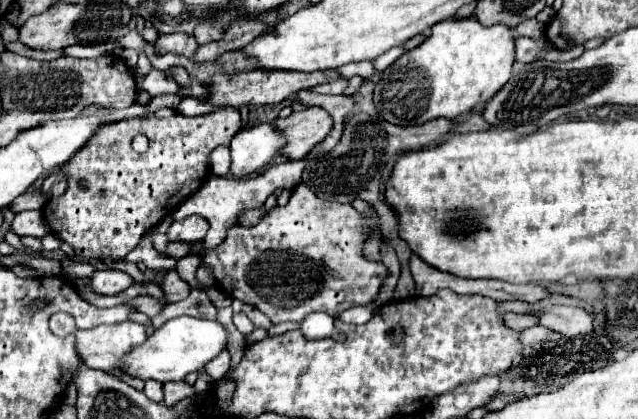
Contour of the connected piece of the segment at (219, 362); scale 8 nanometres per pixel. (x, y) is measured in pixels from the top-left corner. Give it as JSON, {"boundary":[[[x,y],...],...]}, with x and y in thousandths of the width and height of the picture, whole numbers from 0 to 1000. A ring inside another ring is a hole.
{"boundary":[[[350,838],[343,852],[337,852],[331,866],[324,866],[324,890],[337,905],[337,909],[343,909],[346,900],[353,900],[353,890],[359,885],[359,862],[362,862],[362,852],[359,852],[359,838]]]}

